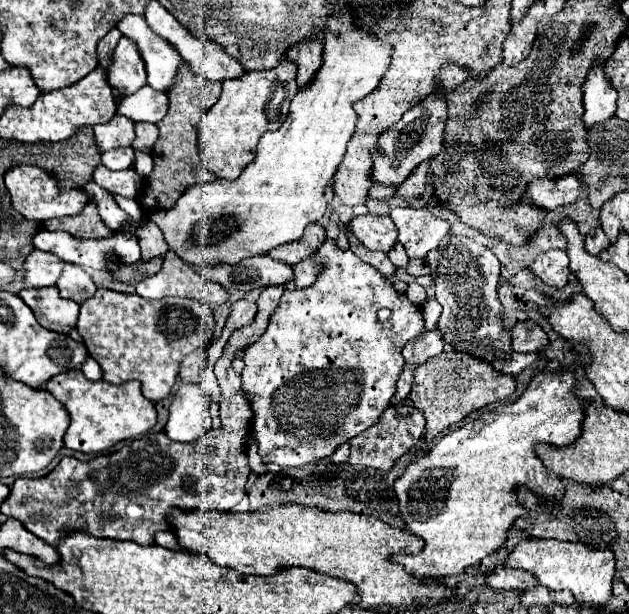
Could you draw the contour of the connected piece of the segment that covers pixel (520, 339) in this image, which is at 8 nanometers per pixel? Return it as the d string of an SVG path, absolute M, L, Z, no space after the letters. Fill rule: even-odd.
M532 320L518 322L512 328L512 350L514 352L542 352L548 346L546 332Z

